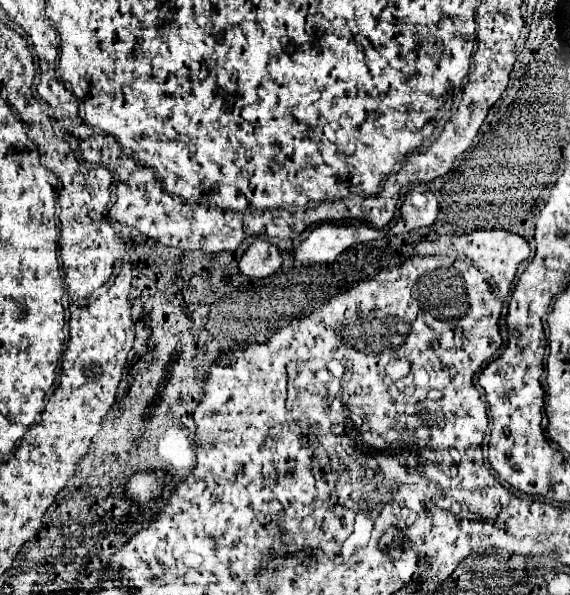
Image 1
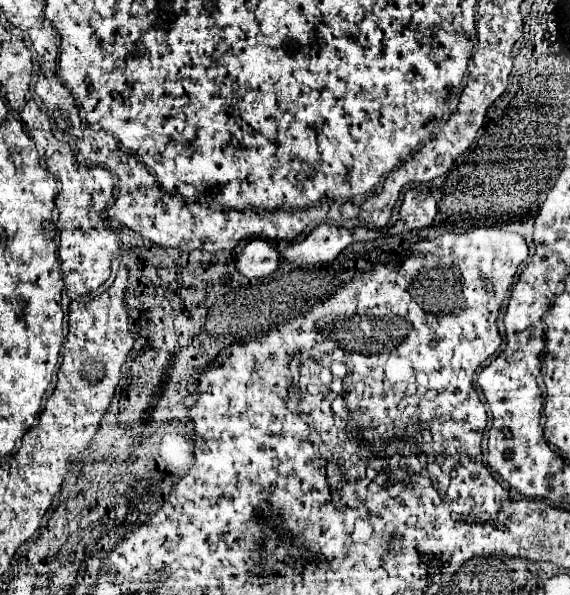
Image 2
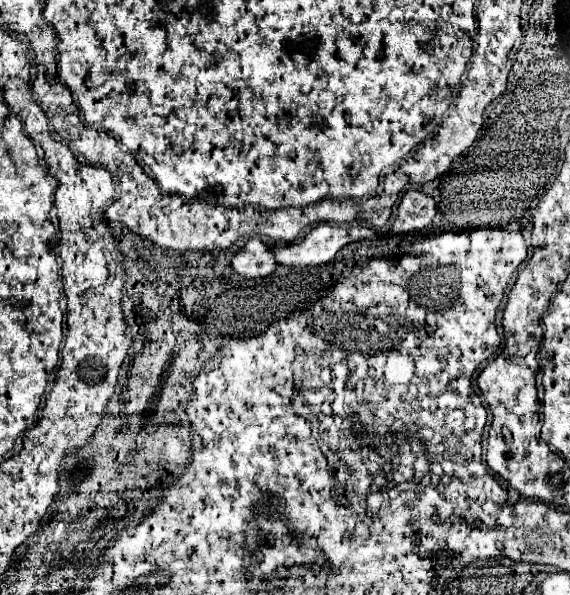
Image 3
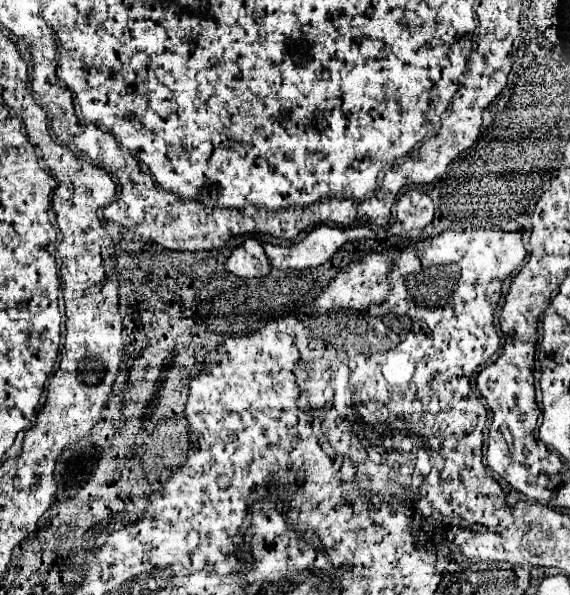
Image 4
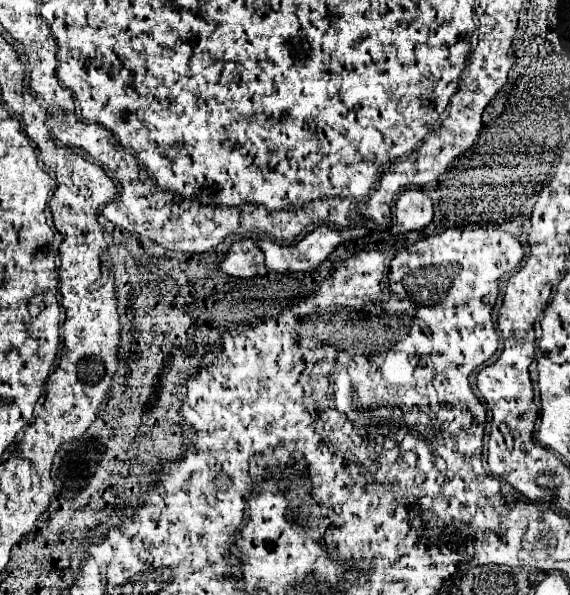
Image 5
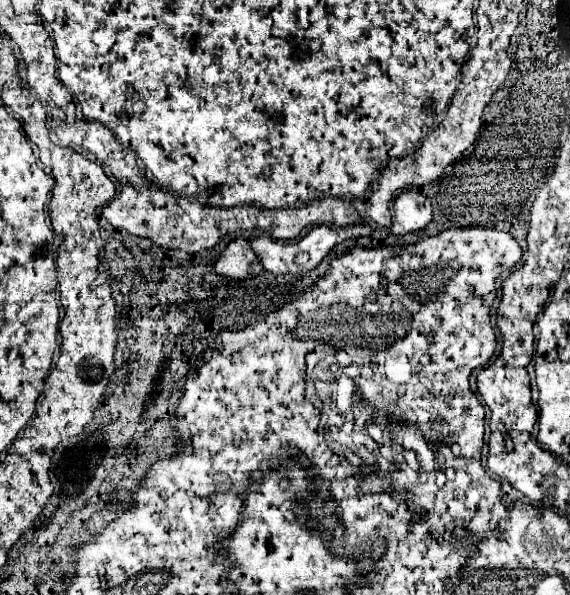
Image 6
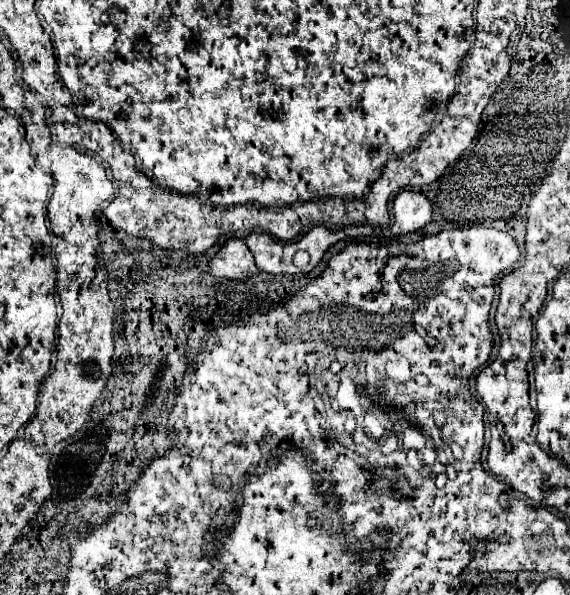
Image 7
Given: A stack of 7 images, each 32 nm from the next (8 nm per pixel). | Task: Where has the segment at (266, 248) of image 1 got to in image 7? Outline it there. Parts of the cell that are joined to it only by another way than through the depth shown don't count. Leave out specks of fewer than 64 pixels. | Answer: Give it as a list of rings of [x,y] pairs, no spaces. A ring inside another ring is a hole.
[[[244,238],[228,240],[220,252],[210,260],[210,274],[216,278],[230,278],[230,280],[246,280],[258,272],[252,252],[244,244]]]

